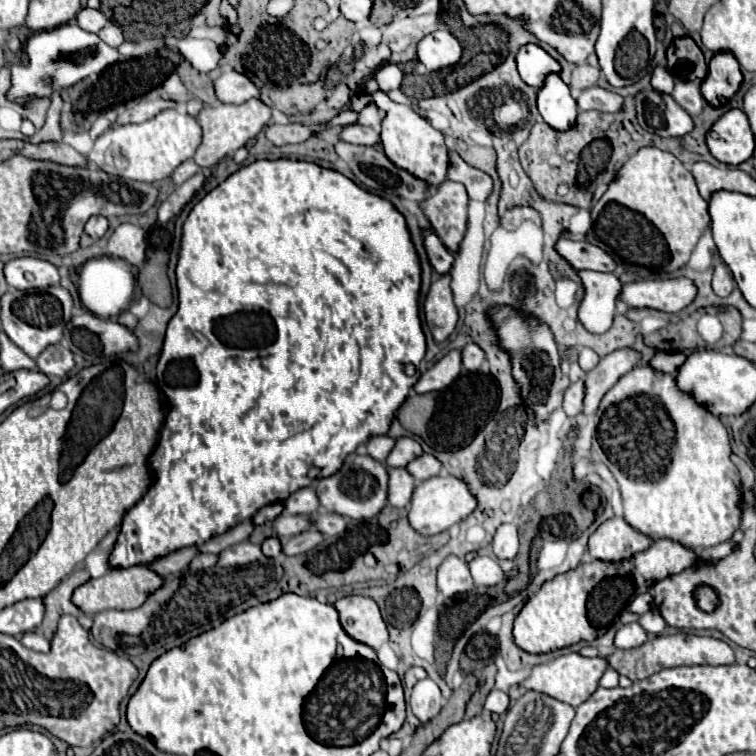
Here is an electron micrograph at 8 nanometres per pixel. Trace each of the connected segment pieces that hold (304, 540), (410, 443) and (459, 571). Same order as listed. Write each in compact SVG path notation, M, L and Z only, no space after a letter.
M305 530L293 538L289 538L285 544L283 544L283 552L287 556L295 556L295 554L303 554L303 552L309 552L313 550L317 544L321 544L323 536L319 530Z
M397 438L395 442L395 448L393 452L387 456L385 464L389 468L395 468L395 466L407 466L413 458L417 458L421 454L421 446L419 442L415 442L413 438Z
M447 556L437 570L437 588L447 598L473 590L473 578L469 576L467 562L457 556Z

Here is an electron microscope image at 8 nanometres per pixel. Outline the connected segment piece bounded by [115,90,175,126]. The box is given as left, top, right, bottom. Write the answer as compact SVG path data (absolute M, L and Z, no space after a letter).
M157 90L150 91L145 95L139 96L133 100L129 100L125 114L121 114L115 124L135 124L135 122L145 122L149 118L153 118L157 112L161 112L163 108L173 108L175 102L163 100L159 96Z

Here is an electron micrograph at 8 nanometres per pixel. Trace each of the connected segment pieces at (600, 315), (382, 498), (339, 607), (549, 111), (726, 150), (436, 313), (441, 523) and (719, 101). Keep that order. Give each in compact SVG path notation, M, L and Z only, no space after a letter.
M577 272L583 282L583 300L579 302L577 316L581 324L595 334L603 334L611 328L615 316L617 294L621 292L621 282L611 272Z
M351 454L341 470L329 478L319 478L315 482L315 492L319 496L319 502L325 510L341 514L345 518L355 518L355 520L369 520L377 516L383 506L387 506L387 468L385 464L373 460L371 456L359 456Z
M345 596L335 602L335 610L339 612L343 630L353 640L367 644L373 650L379 650L379 646L387 642L389 632L375 600L367 596Z
M549 74L539 88L537 108L543 120L555 130L569 130L577 118L577 102L559 74Z
M743 110L725 112L707 134L709 152L723 164L741 164L753 156L755 138Z
M443 274L431 284L431 290L425 300L425 320L427 326L431 328L431 334L435 342L447 340L447 336L455 330L457 326L457 308L453 304L453 294L449 286L449 274Z
M435 476L433 480L425 480L425 482L417 484L417 488L413 490L413 496L411 496L407 518L415 532L419 532L421 536L433 536L433 534L439 534L439 532L447 530L449 526L461 522L475 508L477 508L477 500L473 498L473 494L469 492L467 484L463 480L459 480L455 476Z
M717 52L709 62L709 72L701 82L701 94L711 106L723 106L739 88L743 76L731 52Z

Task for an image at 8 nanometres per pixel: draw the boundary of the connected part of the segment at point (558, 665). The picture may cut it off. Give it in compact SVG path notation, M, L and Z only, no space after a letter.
M563 654L559 658L555 658L553 662L547 662L547 664L539 664L539 666L533 666L533 672L531 676L525 680L525 688L527 690L537 690L537 692L543 692L543 694L549 694L561 702L567 702L571 706L579 706L583 704L599 686L599 678L603 676L603 672L609 668L607 660L605 658L585 658L581 654Z

